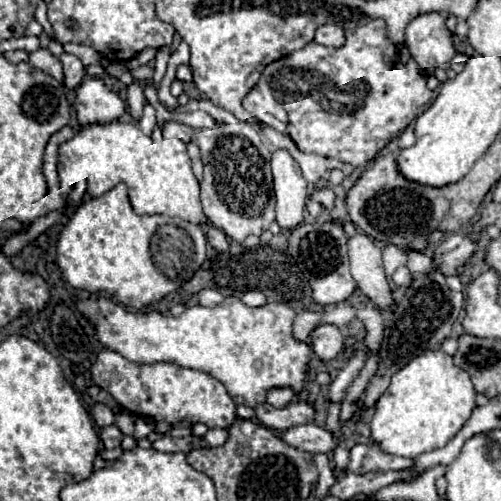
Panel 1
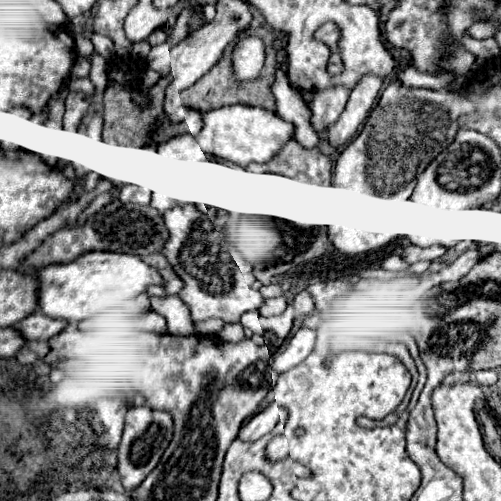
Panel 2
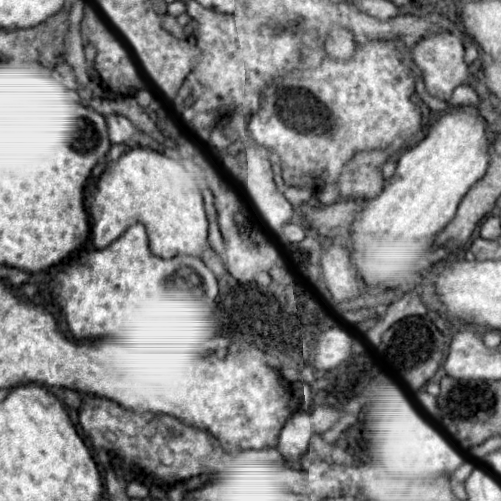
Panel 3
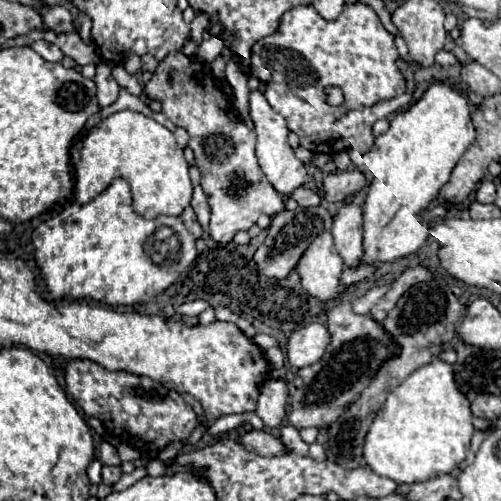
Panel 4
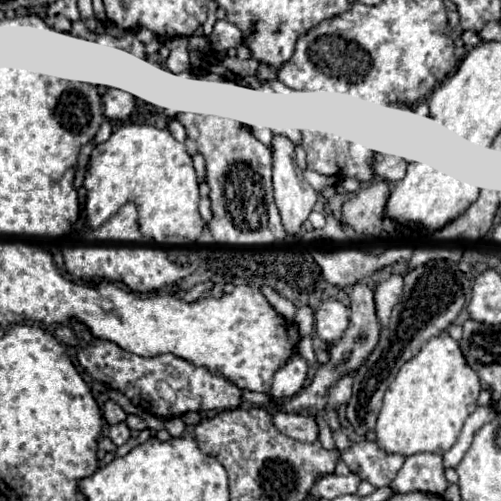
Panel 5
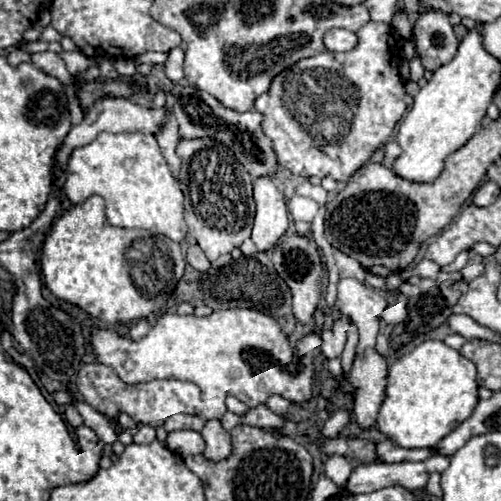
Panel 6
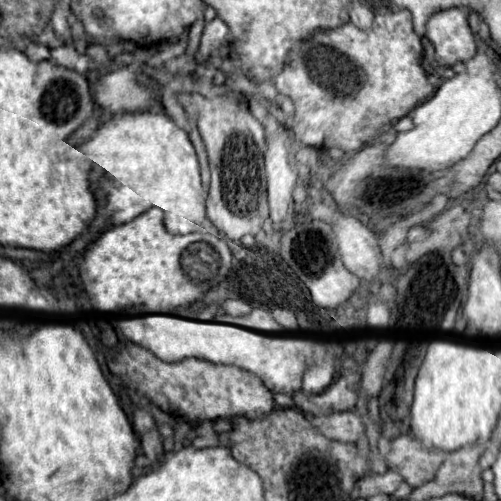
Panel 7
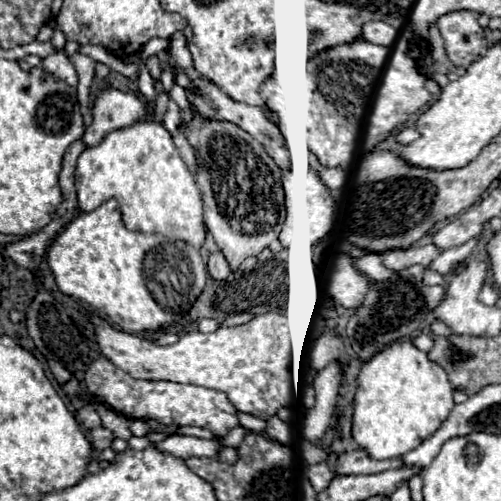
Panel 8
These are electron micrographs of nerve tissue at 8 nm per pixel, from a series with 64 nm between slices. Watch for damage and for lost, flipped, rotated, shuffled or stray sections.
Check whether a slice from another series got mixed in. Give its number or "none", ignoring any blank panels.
2

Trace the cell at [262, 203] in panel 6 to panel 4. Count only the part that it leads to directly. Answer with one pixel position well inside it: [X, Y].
[277, 159]

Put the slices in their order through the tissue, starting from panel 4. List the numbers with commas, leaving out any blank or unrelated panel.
4, 3, 5, 7, 1, 8, 6

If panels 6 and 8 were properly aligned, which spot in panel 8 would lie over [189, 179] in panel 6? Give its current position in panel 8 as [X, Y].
[210, 173]

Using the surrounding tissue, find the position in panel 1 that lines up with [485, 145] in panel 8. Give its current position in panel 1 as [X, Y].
[477, 152]

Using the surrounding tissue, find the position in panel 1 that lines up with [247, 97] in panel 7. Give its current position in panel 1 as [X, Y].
[213, 115]

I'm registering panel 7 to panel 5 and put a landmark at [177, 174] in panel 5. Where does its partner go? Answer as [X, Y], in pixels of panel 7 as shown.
[178, 164]

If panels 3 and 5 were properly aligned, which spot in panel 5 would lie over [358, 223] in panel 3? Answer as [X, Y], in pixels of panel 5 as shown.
[380, 209]

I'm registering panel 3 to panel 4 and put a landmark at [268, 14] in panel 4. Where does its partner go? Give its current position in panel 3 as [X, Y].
[277, 52]

